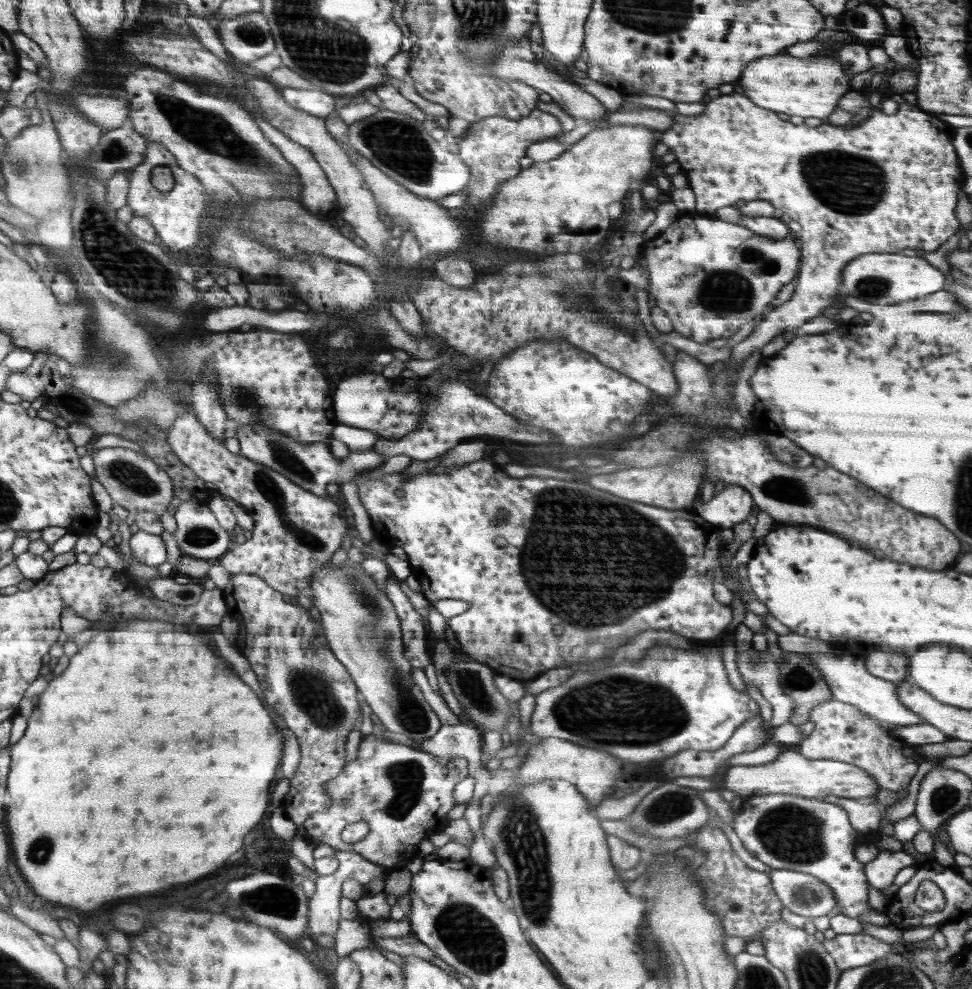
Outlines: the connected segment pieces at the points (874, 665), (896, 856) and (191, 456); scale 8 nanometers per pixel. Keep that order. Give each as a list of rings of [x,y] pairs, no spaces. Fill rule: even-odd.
[[[870,650],[864,659],[868,672],[877,678],[900,684],[908,679],[910,666],[903,654]]]
[[[880,850],[878,855],[867,864],[868,882],[878,891],[886,890],[894,883],[894,878],[902,868],[912,866],[917,860],[906,851]]]
[[[195,411],[187,412],[178,418],[176,425],[172,427],[172,431],[166,438],[172,444],[176,454],[198,476],[218,486],[218,490],[222,494],[242,502],[254,520],[252,537],[246,539],[242,544],[237,543],[220,561],[226,570],[232,574],[260,575],[260,578],[268,582],[268,585],[275,587],[282,594],[288,594],[289,597],[296,597],[300,592],[308,595],[312,574],[316,573],[322,565],[326,565],[326,561],[330,561],[334,551],[340,547],[343,538],[346,535],[350,536],[346,522],[338,516],[338,505],[328,497],[320,497],[320,495],[296,485],[296,482],[292,482],[283,474],[270,470],[270,467],[250,460],[242,452],[230,451],[227,441],[222,437],[212,435],[210,429],[200,421]]]

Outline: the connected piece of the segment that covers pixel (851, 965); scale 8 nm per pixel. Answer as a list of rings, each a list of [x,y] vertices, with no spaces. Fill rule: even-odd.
[[[864,933],[837,934],[833,939],[825,940],[824,948],[832,954],[840,969],[856,969],[894,954],[888,942],[864,936]]]

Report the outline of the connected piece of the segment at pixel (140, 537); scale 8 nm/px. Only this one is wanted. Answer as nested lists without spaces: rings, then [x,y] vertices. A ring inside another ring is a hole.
[[[140,530],[132,535],[129,543],[136,558],[147,565],[158,567],[170,560],[166,539],[161,535]]]

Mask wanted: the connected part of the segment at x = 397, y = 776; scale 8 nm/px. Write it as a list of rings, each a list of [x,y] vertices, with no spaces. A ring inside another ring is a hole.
[[[374,734],[363,736],[357,758],[348,761],[338,777],[324,784],[326,793],[332,797],[332,805],[322,812],[311,814],[302,825],[297,827],[298,836],[308,838],[315,847],[323,842],[334,849],[350,849],[378,865],[394,869],[394,866],[404,858],[413,860],[416,857],[418,844],[432,834],[444,830],[451,821],[448,812],[457,806],[452,795],[453,784],[458,784],[467,775],[468,761],[462,756],[456,757],[454,761],[444,760],[434,754],[414,750],[404,744],[388,742],[382,736]],[[360,821],[368,823],[370,827],[368,836],[358,842],[344,842],[342,830]]]

